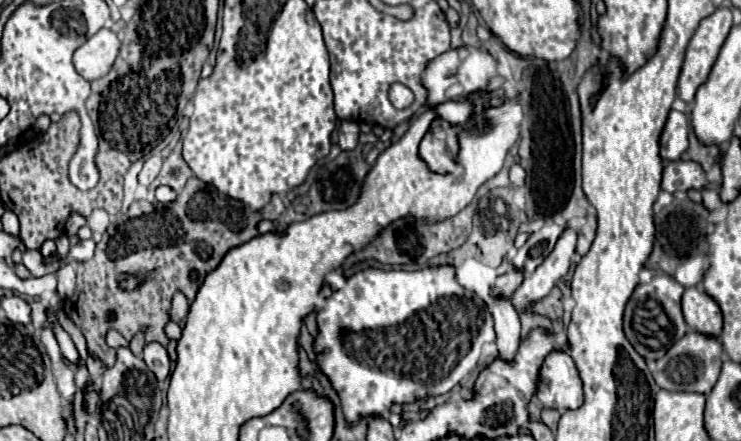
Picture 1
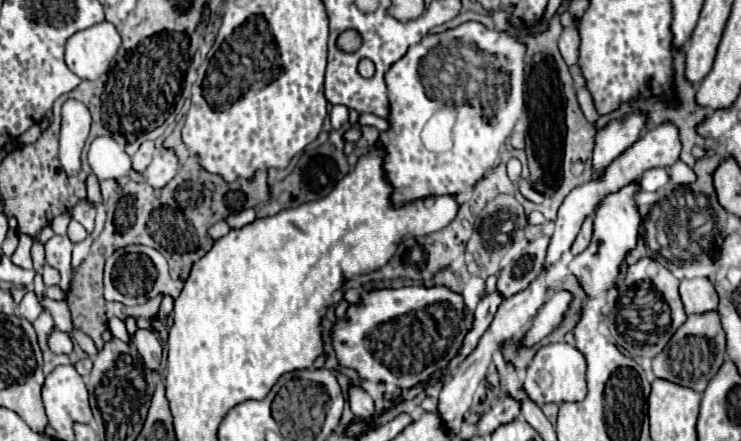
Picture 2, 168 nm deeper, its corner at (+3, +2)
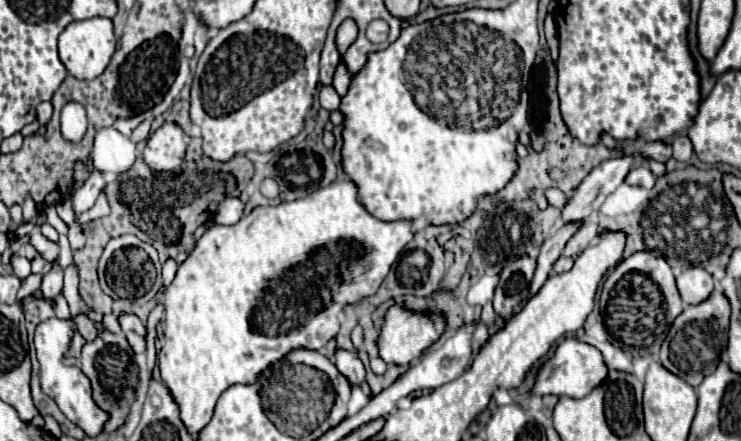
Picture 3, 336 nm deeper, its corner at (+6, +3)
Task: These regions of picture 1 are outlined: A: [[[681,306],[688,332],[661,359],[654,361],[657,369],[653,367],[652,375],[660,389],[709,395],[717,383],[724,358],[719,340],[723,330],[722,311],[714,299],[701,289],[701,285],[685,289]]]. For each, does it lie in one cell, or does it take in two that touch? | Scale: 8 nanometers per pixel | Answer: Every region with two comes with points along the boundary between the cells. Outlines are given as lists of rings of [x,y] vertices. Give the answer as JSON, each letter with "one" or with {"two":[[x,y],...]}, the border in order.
{"A":{"two":[[688,330],[690,329],[718,339]]}}

